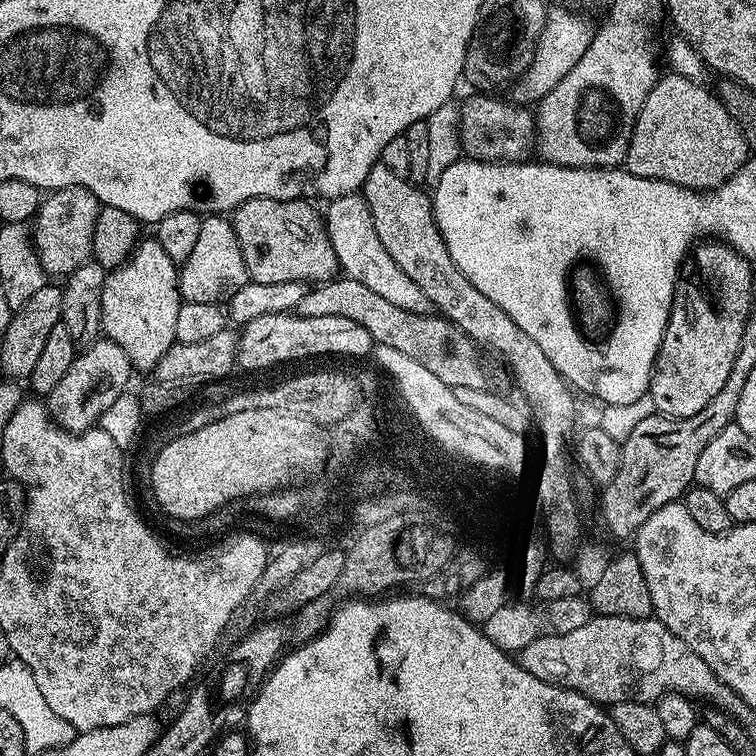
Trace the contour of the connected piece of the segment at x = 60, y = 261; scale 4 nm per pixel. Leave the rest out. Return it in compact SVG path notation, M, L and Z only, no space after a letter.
M81 184L49 191L41 199L40 209L37 210L30 228L30 235L40 265L49 277L67 277L68 273L91 257L94 222L98 220L101 207L95 194L86 190Z

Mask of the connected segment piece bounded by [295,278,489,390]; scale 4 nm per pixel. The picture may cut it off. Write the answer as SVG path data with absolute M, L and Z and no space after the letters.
M333 278L309 287L308 292L302 294L302 302L298 302L295 315L306 318L350 318L350 322L366 326L376 344L402 350L402 354L414 358L414 362L422 362L430 374L442 378L442 382L446 382L450 389L470 386L470 390L482 390L489 383L488 376L480 365L481 353L473 341L450 321L439 314L402 310L402 306L386 302L386 298L374 294L374 290L362 286L362 282L357 280Z

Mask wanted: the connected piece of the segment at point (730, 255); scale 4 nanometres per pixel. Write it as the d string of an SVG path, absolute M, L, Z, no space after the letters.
M700 242L695 245L686 271L679 277L672 298L672 313L668 325L660 337L660 349L656 365L652 368L652 380L648 383L648 396L657 413L662 416L690 418L722 390L730 370L734 370L734 358L742 346L742 334L746 330L748 316L754 310L752 304L752 268L749 257L735 252L723 242Z

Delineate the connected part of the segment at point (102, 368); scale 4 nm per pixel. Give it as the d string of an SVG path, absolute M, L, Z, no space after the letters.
M98 338L94 343L77 351L70 370L62 377L62 382L54 386L52 393L46 397L48 415L65 428L67 432L84 432L87 428L99 425L100 416L110 408L119 396L125 395L128 379L134 376L130 358L118 342L107 338Z

